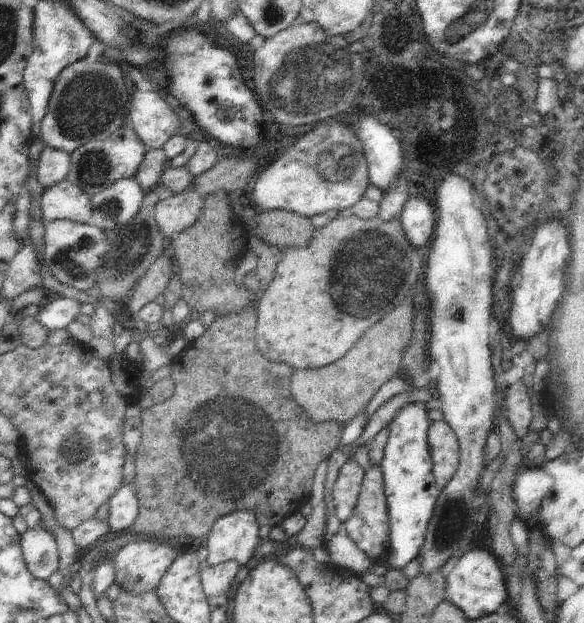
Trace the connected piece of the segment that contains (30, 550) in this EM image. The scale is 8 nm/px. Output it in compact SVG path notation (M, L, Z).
M40 526L28 528L22 534L21 548L25 564L37 580L48 581L57 572L59 549L51 530Z

